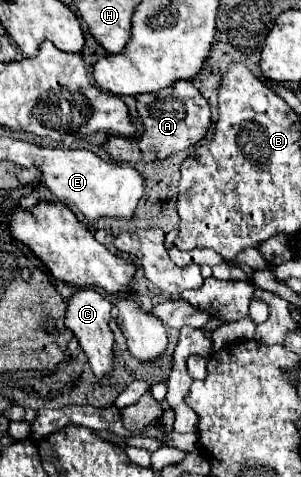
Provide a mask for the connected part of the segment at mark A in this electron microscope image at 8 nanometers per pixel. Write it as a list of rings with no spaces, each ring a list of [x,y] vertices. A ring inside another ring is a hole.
[[[177,80],[177,84],[165,88],[165,92],[153,92],[145,96],[135,96],[137,112],[143,124],[141,136],[109,136],[105,142],[105,150],[115,162],[153,162],[167,158],[179,150],[195,146],[211,124],[211,110],[207,100],[189,80]]]

